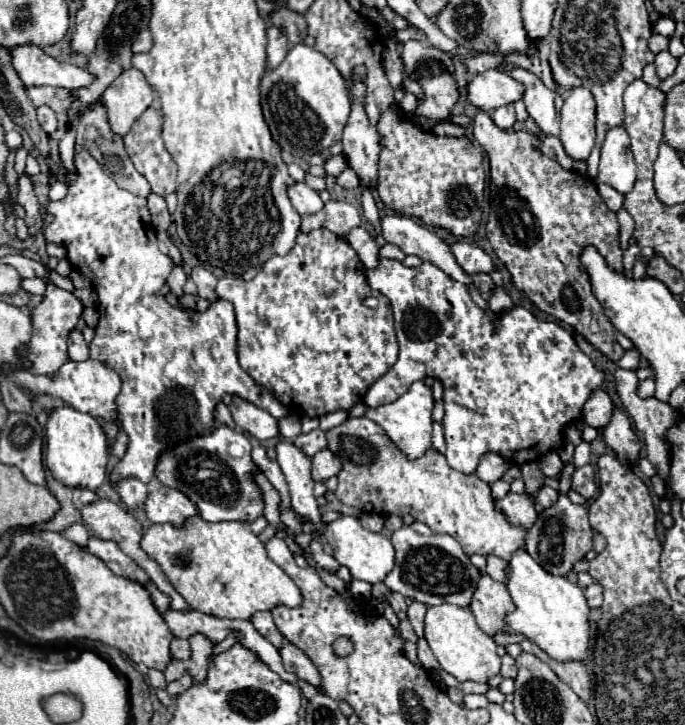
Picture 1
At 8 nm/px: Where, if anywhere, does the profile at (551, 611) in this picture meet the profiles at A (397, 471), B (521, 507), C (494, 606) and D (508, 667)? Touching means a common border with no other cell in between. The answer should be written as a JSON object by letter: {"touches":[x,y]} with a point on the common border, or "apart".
{"A":{"touches":[513,553]},"B":"apart","C":{"touches":[511,602]},"D":"apart"}

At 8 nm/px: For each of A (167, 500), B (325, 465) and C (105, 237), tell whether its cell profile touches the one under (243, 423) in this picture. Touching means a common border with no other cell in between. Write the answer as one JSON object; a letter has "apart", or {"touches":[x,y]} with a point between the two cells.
{"A":"apart","B":"apart","C":{"touches":[256,405]}}

